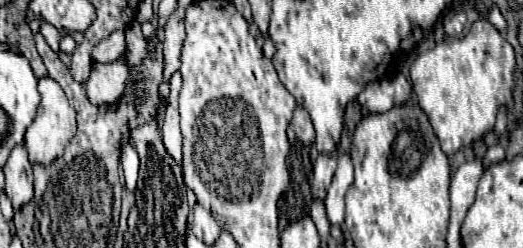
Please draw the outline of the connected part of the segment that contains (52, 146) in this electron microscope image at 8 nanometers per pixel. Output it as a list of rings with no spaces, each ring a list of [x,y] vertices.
[[[49,76],[39,80],[39,94],[41,94],[41,104],[37,108],[33,124],[25,132],[25,144],[29,152],[29,160],[33,164],[51,164],[55,158],[61,156],[63,148],[69,144],[69,140],[75,136],[75,108],[67,100],[63,88]]]

